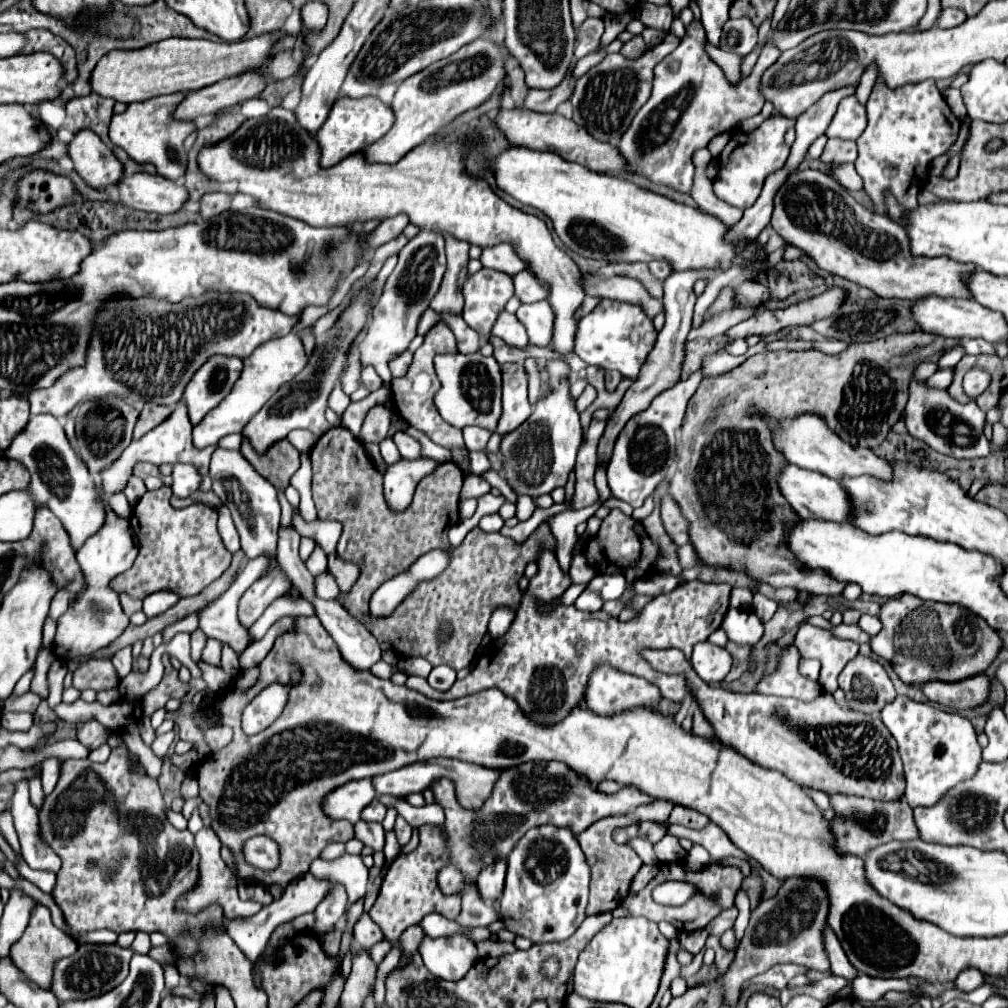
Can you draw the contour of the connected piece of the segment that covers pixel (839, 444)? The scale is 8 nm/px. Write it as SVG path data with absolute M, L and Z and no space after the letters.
M803 414L803 416L793 418L793 420L777 422L777 424L771 426L771 430L773 430L773 436L775 436L777 450L781 450L791 464L797 464L805 470L821 472L821 474L825 474L827 478L833 478L833 480L841 480L843 476L855 478L855 476L863 476L863 474L883 478L883 480L889 480L889 482L893 480L893 466L891 466L889 460L879 458L869 448L851 446L851 444L843 442L815 414Z

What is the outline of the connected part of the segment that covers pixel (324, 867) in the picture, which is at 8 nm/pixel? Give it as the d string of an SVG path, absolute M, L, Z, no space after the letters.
M343 854L335 860L323 860L317 858L311 868L311 874L317 878L325 878L331 882L341 882L349 894L349 900L355 902L367 892L367 866L363 864L361 856Z

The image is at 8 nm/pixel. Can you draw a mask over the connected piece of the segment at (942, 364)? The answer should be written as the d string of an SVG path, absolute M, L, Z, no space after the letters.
M955 346L955 348L951 348L949 352L945 352L945 356L941 356L939 358L939 368L953 368L961 358L963 358L963 346Z

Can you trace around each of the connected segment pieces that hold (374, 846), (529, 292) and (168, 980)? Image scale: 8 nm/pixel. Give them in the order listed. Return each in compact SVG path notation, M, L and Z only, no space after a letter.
M359 820L355 824L355 838L369 846L373 852L381 852L385 846L385 830L381 824Z
M521 270L519 274L513 274L513 284L515 284L515 296L523 302L523 304L531 304L531 302L539 302L543 300L545 288L537 282L537 278L529 272L529 270Z
M163 962L161 966L165 970L165 984L167 984L167 988L175 988L181 982L181 974L177 972L177 968L171 962Z

